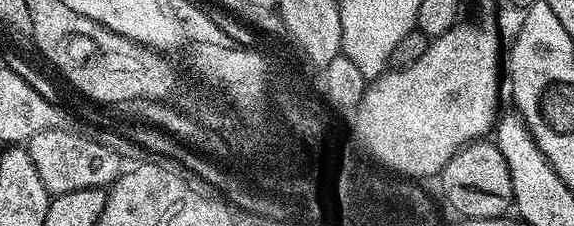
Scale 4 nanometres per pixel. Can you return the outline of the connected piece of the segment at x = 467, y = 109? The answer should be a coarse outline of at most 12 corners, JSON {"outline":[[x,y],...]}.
{"outline":[[456,22],[370,80],[355,135],[438,176],[500,114],[499,35]]}

